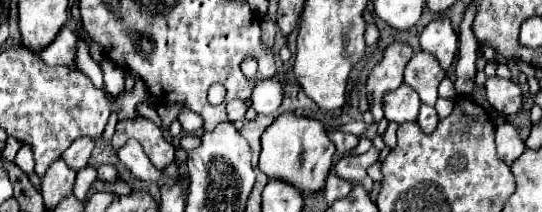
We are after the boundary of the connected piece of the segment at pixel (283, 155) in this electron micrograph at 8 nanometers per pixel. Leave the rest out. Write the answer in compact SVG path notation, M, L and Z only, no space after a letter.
M294 112L280 114L262 134L260 170L268 178L282 178L306 192L318 192L332 168L332 158L336 154L322 122L306 116L296 116Z

